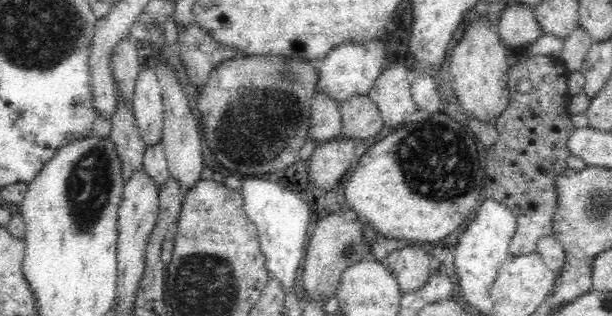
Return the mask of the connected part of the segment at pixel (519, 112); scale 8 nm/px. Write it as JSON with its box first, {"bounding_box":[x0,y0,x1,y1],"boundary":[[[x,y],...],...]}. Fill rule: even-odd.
{"bounding_box":[484,56,575,256],"boundary":[[[535,56],[525,63],[511,67],[508,73],[509,98],[507,106],[494,118],[493,123],[498,130],[499,140],[486,150],[484,164],[485,196],[495,198],[517,215],[517,228],[509,248],[513,256],[536,252],[537,244],[545,236],[554,236],[553,217],[557,208],[557,197],[554,193],[553,179],[557,173],[563,172],[567,166],[567,158],[572,155],[568,148],[568,138],[575,130],[568,112],[571,94],[568,89],[568,76],[571,72],[562,64],[558,57]],[[528,79],[532,88],[527,93],[517,89],[519,80]]]}

